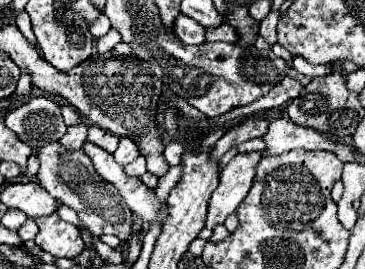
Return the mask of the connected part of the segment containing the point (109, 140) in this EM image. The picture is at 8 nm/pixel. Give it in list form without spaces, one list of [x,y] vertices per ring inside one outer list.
[[[89,126],[89,136],[87,136],[87,140],[89,140],[91,144],[107,150],[109,154],[113,154],[113,152],[117,150],[117,144],[119,144],[119,138],[117,138],[117,136],[109,134],[107,130],[101,130],[99,126]]]

